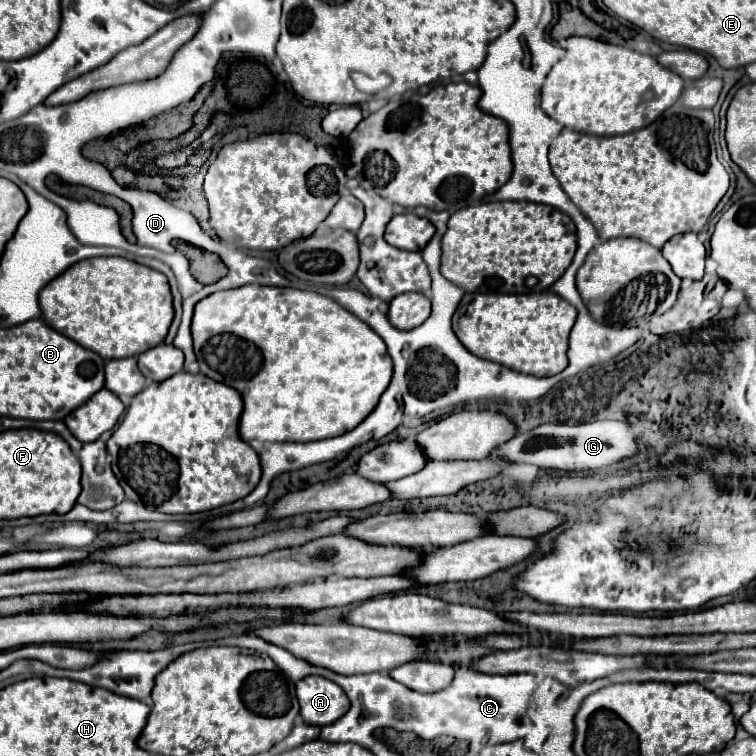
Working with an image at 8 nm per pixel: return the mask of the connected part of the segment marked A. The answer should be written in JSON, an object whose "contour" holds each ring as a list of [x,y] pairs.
{"contour":[[[306,676],[296,682],[296,696],[300,700],[304,722],[314,726],[332,724],[350,708],[350,700],[344,690],[322,676]]]}

